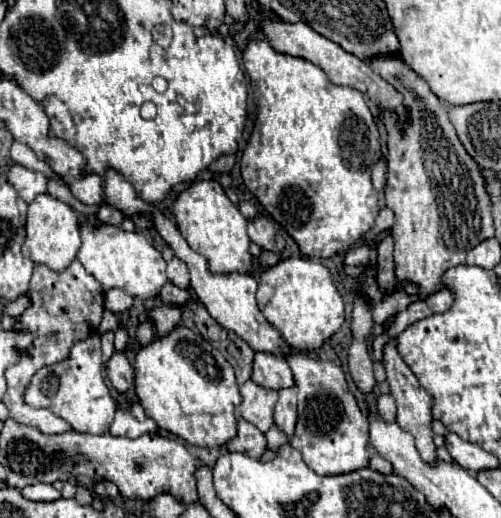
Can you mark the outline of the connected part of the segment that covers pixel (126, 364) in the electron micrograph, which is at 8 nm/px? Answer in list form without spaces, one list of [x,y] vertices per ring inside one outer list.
[[[125,350],[113,352],[113,356],[109,358],[109,362],[107,362],[107,378],[109,378],[111,386],[121,394],[127,392],[129,386],[133,384],[133,368],[131,368],[131,362],[129,362]]]

